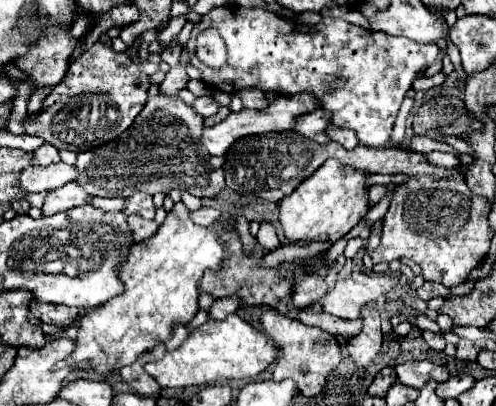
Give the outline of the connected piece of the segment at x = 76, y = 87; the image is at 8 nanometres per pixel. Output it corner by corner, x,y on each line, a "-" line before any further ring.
94,43
86,49
64,77
64,81
50,91
38,115
28,117
24,131
42,137
56,149
70,149
74,153
94,149
126,131
148,99
150,77
142,75
126,53
116,53
112,45

